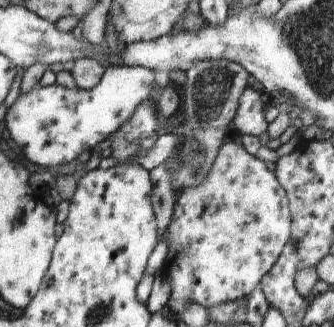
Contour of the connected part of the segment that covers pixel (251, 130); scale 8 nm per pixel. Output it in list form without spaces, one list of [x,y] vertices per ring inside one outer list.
[[[252,87],[241,92],[233,124],[234,133],[240,135],[259,137],[263,132],[267,132],[268,124],[263,112],[261,92]]]

